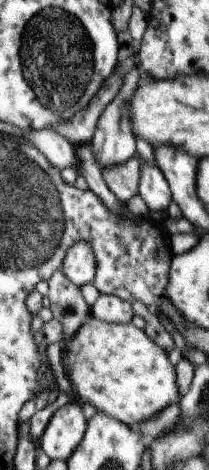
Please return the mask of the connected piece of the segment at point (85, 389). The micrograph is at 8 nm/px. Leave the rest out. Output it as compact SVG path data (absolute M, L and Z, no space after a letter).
M90 315L66 345L68 347L64 349L64 367L76 400L92 405L97 413L112 417L128 427L136 427L142 421L153 419L158 413L174 405L174 401L179 401L174 365L168 361L166 352L146 336L143 330L134 328L130 322L107 323Z

